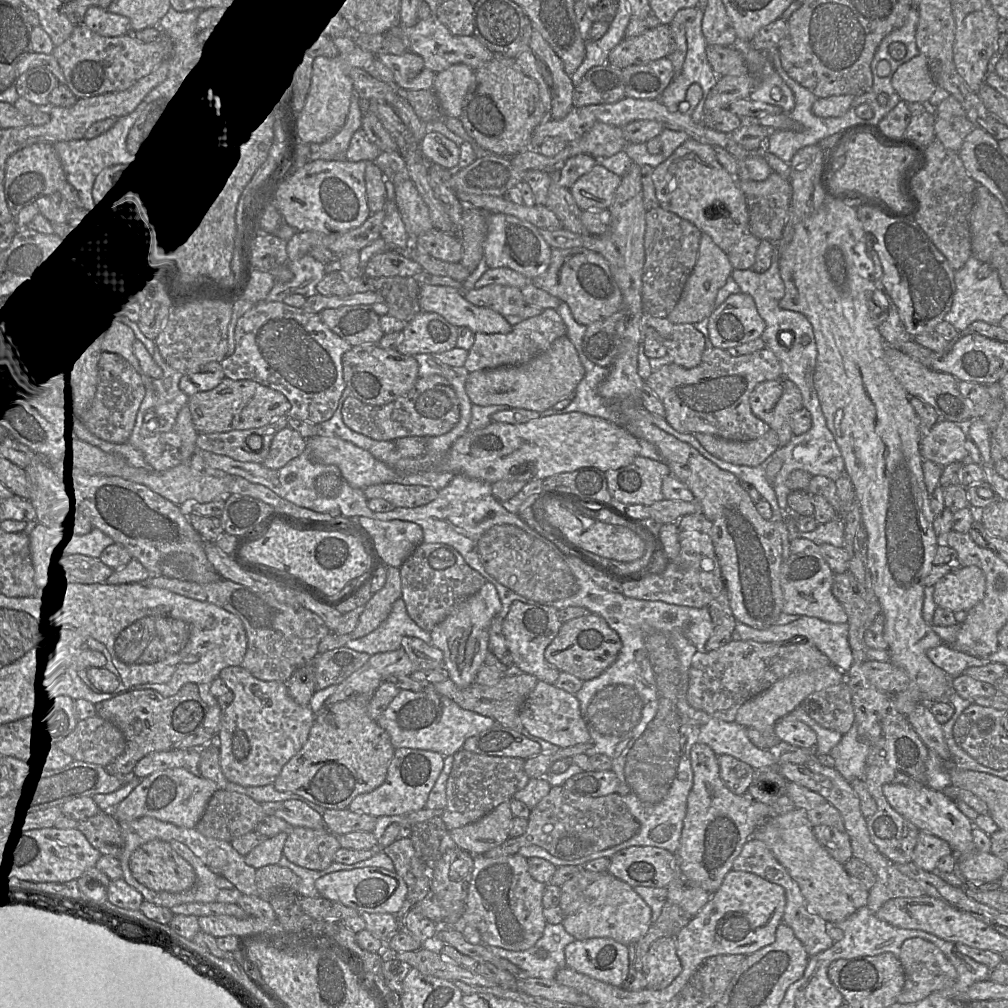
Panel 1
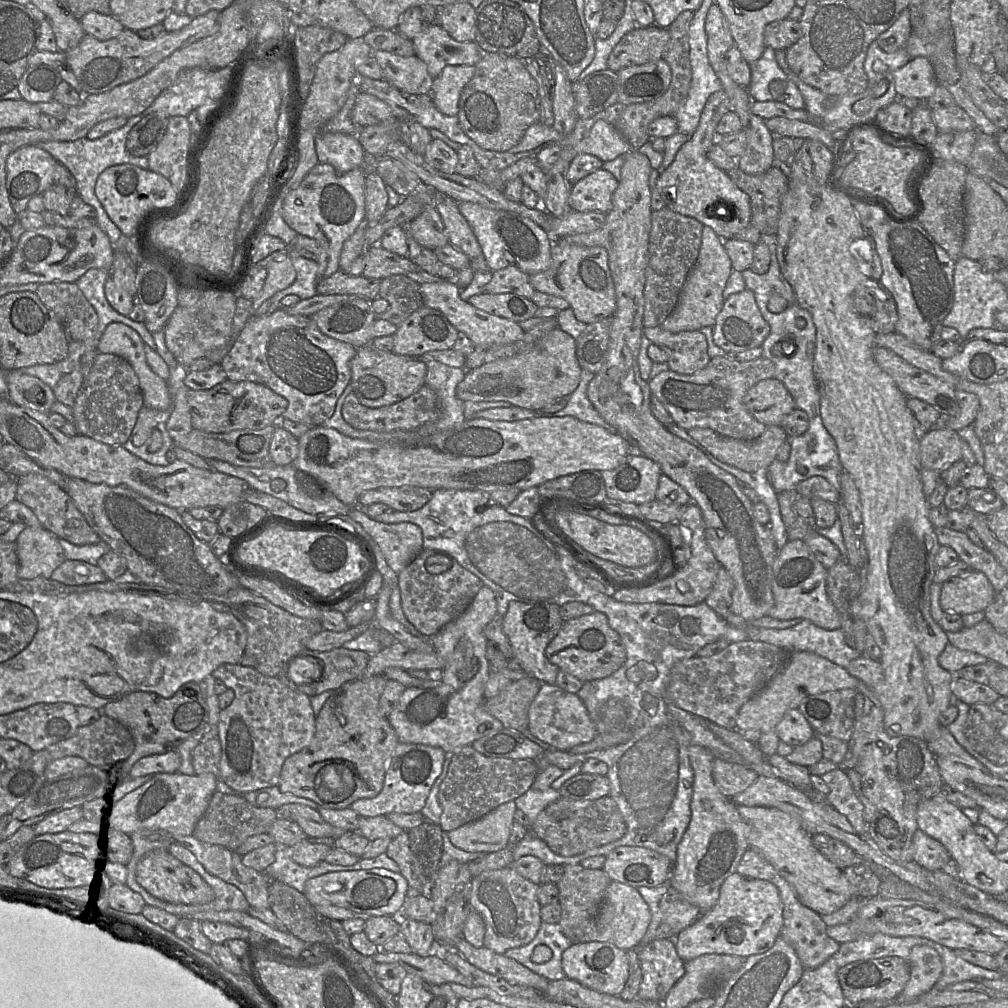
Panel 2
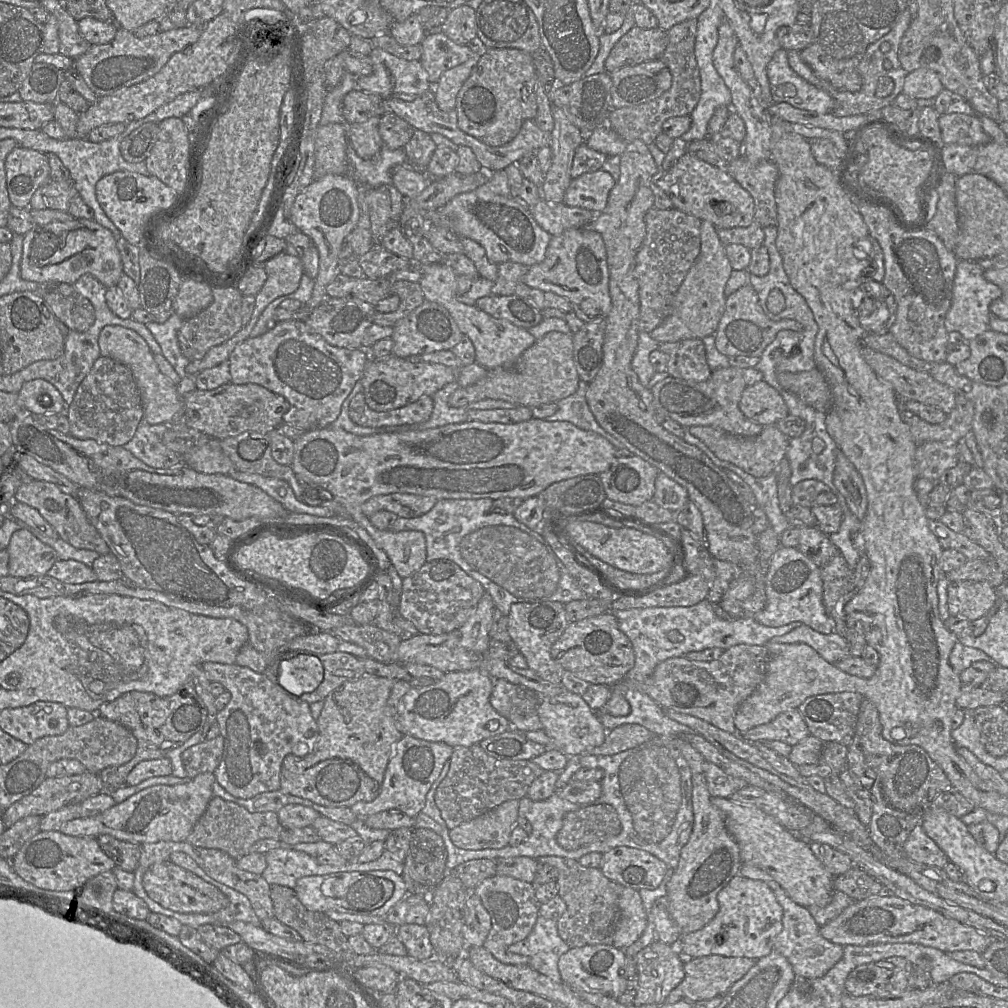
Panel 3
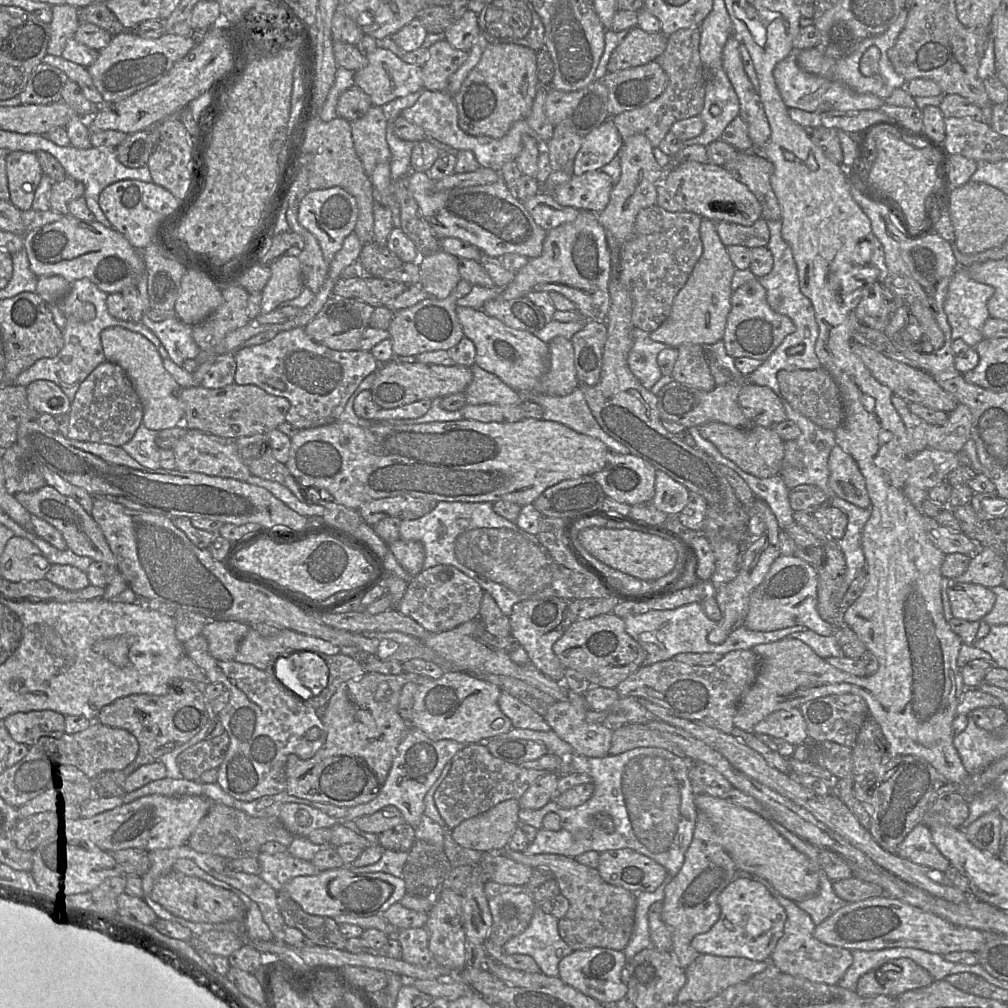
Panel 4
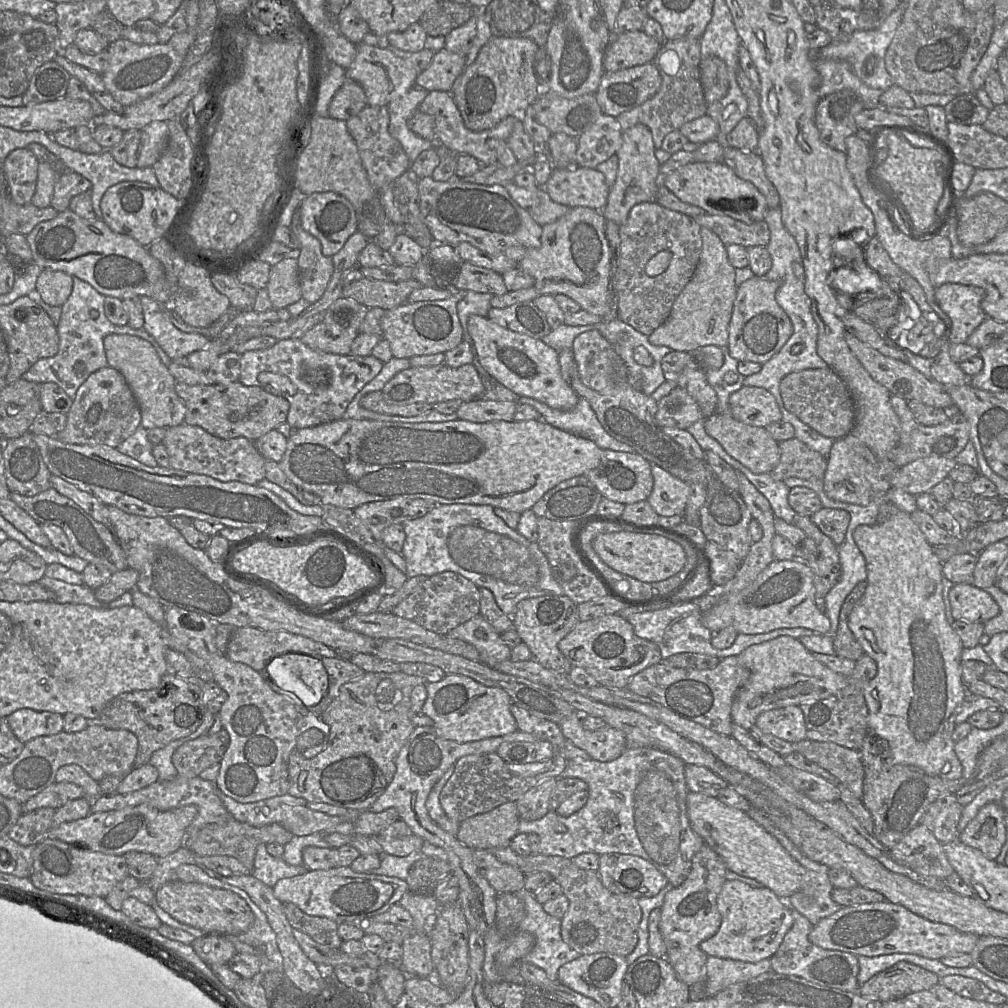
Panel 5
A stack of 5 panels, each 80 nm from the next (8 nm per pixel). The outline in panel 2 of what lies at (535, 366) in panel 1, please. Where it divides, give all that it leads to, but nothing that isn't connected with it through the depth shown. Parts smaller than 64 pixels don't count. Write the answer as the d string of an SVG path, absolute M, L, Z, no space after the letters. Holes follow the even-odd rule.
M556 327L530 349L468 369L456 388L456 396L463 402L506 401L513 406L541 411L556 399L572 394L579 385L581 372L575 339Z

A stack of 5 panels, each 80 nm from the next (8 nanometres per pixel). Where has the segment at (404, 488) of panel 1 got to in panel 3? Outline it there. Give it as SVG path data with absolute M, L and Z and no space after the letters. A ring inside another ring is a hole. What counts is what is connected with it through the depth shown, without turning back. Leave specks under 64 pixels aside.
M393 493L374 496L361 507L362 512L371 517L374 513L386 510L402 518L415 518L430 511L438 500L435 497L407 493Z

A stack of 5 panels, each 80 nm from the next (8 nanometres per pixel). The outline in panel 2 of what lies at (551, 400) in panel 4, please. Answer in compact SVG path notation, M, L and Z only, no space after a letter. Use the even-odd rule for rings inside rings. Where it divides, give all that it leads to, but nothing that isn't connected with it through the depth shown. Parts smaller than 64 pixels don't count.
M582 370L578 387L568 397L567 405L555 413L541 413L542 416L573 416L580 421L601 426L611 433L617 433L597 412L587 396L587 388L595 374Z

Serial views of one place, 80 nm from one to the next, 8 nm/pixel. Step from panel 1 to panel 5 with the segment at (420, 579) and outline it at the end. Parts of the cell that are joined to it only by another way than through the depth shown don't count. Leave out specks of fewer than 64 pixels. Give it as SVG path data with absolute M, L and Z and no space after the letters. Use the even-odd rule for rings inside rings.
M445 571L428 577L421 585L394 607L391 613L421 625L427 630L446 635L480 614L479 588L462 575Z

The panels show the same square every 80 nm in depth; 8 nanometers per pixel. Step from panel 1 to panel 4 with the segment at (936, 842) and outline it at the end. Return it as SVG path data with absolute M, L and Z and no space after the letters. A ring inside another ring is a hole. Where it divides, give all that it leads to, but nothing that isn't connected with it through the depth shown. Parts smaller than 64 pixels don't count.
M923 823L915 826L898 845L896 855L913 863L945 872L951 865L933 843L930 828Z

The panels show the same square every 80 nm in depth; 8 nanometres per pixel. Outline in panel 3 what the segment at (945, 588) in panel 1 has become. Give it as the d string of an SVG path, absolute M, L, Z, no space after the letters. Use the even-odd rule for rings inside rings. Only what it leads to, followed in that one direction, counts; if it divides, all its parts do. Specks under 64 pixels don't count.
M957 580L947 587L949 614L970 621L985 615L990 617L997 600L997 589L986 581Z

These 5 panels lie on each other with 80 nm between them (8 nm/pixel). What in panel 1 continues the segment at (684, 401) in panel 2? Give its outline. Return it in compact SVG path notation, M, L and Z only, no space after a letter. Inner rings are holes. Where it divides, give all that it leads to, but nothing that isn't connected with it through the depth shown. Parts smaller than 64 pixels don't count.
M714 347L705 349L698 366L687 369L672 362L652 372L645 382L662 402L664 418L676 431L752 441L767 433L770 427L752 413L750 394L758 384L782 376L779 359L767 348L732 356L727 350Z

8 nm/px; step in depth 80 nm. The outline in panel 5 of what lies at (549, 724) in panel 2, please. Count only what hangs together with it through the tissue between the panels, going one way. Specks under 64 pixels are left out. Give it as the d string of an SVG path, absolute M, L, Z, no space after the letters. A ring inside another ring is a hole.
M574 711L570 716L561 721L559 727L567 740L584 750L591 759L597 761L609 762L615 760L627 749L626 737L620 730L608 725L595 731L586 730L582 726L582 714L577 711Z

